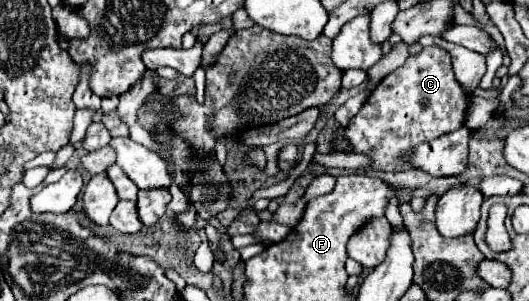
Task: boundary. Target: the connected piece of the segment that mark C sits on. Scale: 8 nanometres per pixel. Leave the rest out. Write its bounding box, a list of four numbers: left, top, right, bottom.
[343,45,469,171]

